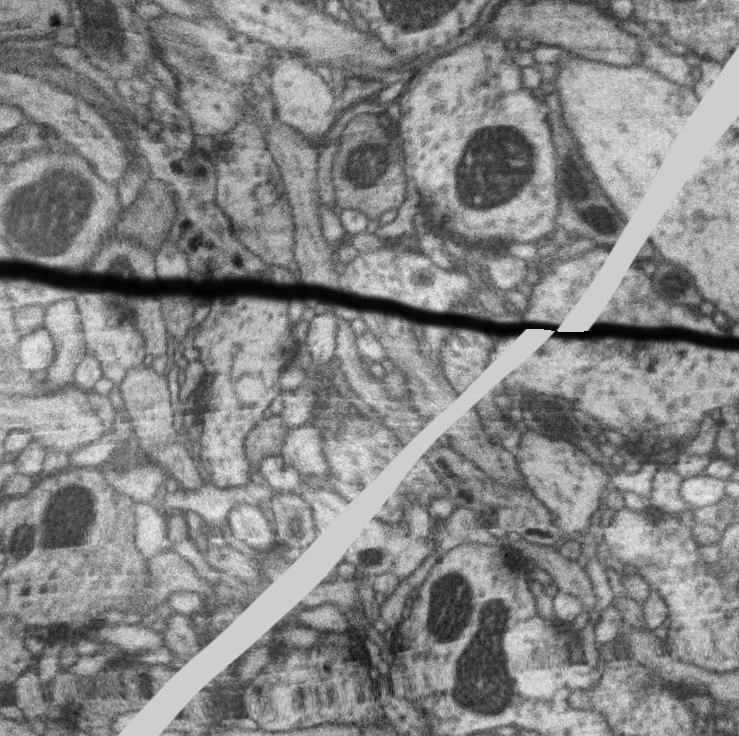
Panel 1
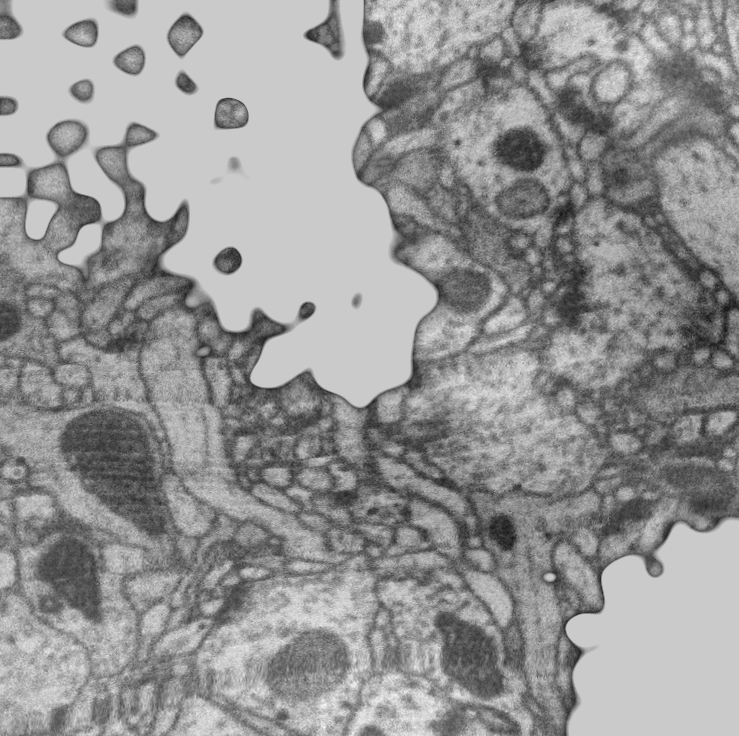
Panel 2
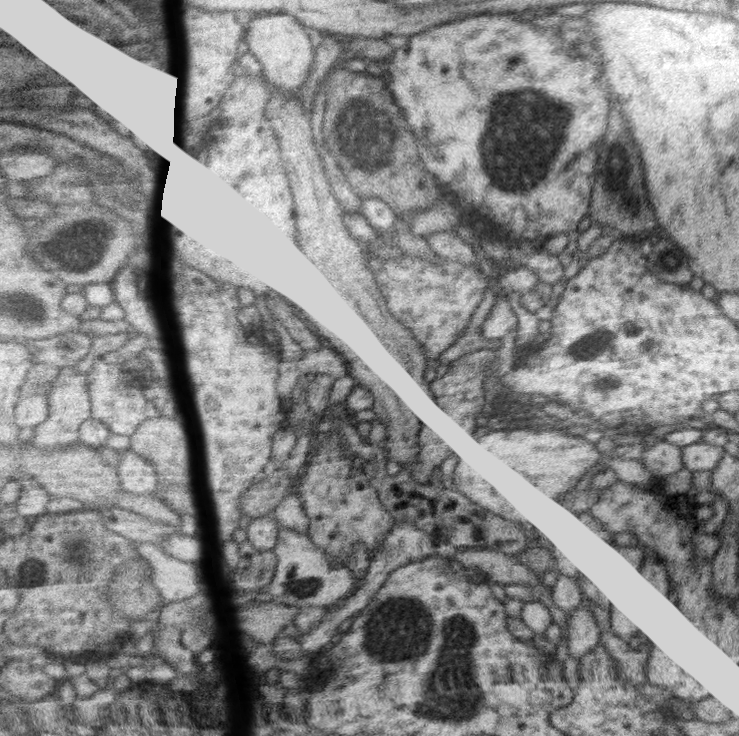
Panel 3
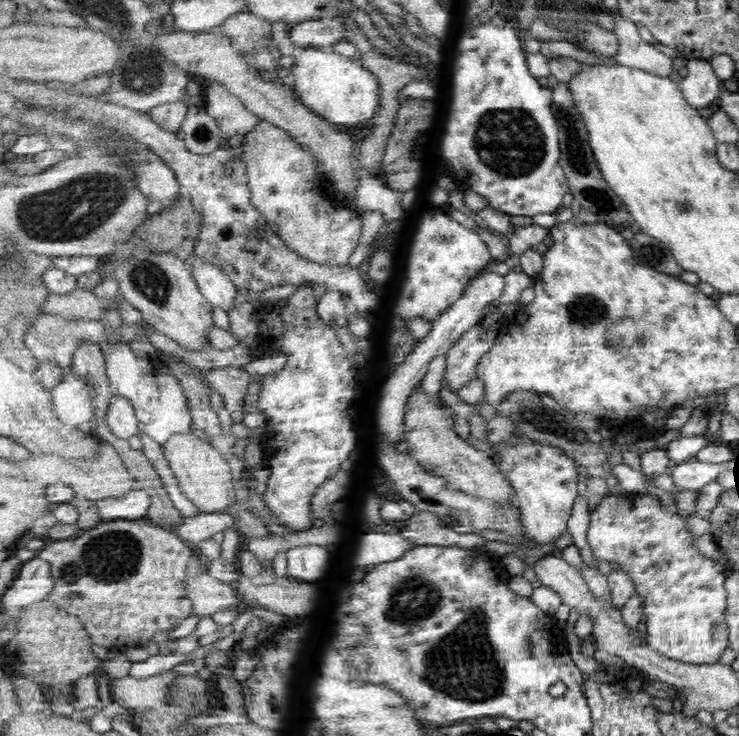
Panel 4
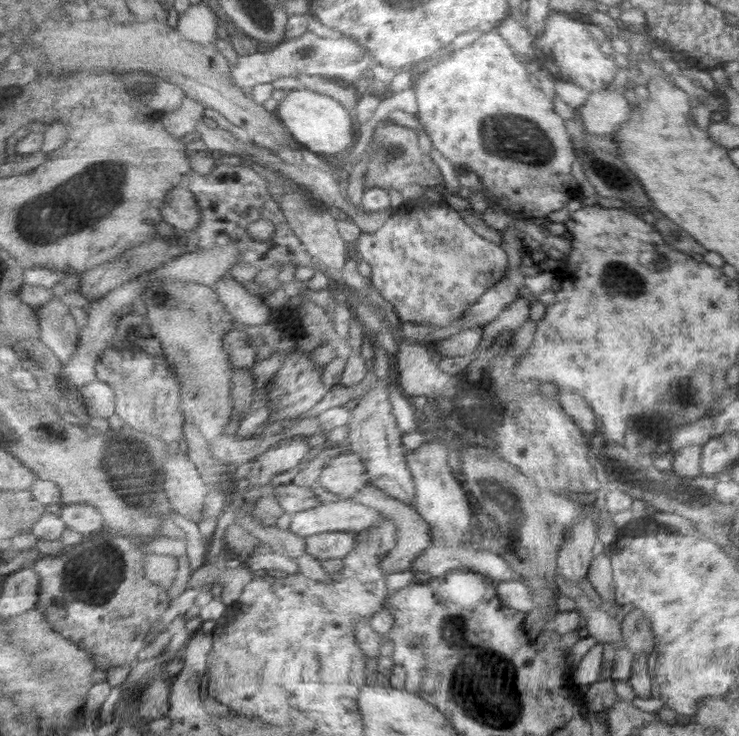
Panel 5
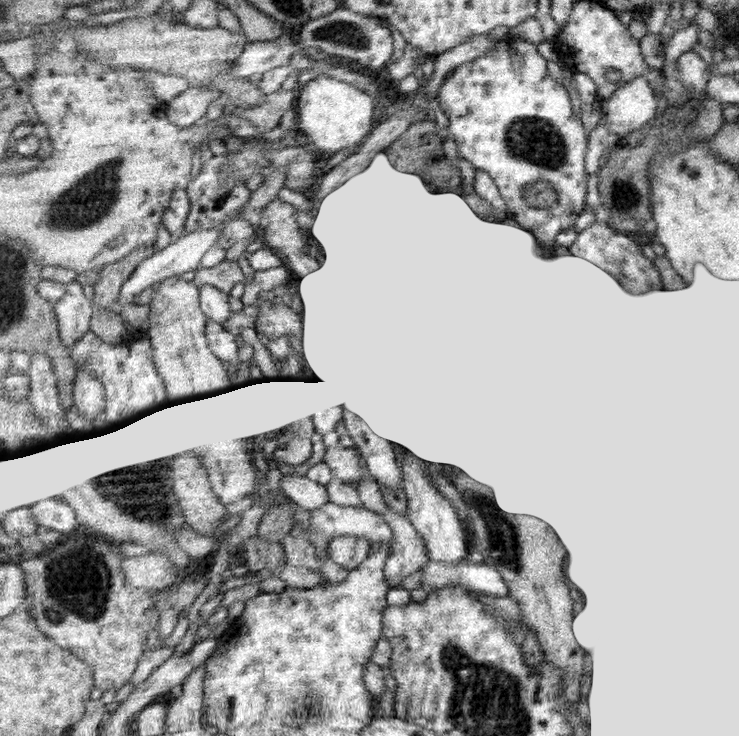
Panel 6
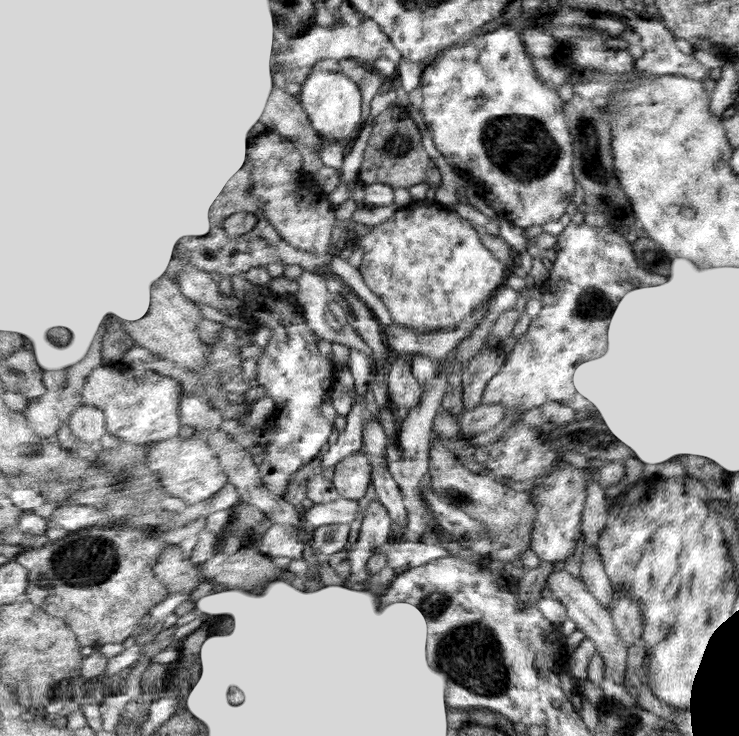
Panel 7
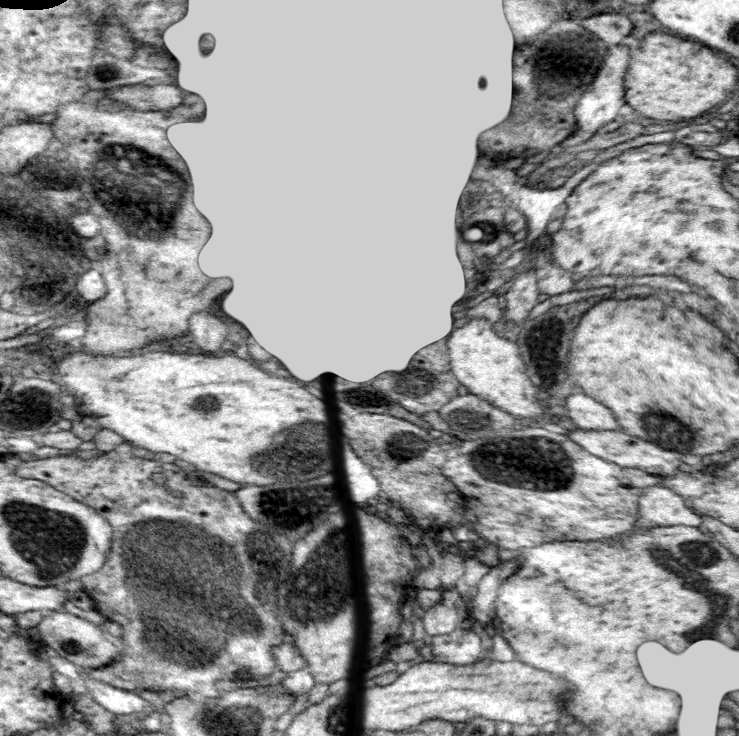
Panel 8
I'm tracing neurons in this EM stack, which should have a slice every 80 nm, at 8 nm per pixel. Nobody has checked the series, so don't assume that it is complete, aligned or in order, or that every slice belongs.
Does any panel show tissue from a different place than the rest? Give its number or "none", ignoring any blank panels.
8

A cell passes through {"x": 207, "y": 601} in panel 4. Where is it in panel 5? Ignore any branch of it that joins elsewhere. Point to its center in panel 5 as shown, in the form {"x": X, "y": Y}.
{"x": 161, "y": 569}

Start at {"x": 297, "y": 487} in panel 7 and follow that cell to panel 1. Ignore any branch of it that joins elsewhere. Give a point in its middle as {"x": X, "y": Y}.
{"x": 268, "y": 438}

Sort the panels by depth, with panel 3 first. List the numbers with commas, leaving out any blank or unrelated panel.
3, 1, 4, 7, 5, 6, 2

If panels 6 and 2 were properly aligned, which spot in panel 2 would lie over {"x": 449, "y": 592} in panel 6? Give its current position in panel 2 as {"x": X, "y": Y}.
{"x": 443, "y": 566}

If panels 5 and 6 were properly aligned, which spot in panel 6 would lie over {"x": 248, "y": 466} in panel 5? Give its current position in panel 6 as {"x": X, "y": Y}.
{"x": 262, "y": 455}

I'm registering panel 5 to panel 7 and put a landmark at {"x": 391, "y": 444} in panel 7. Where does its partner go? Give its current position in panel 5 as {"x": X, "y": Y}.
{"x": 404, "y": 430}

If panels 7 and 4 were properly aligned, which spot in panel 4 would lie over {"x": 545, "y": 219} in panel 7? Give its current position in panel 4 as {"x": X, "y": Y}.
{"x": 539, "y": 212}

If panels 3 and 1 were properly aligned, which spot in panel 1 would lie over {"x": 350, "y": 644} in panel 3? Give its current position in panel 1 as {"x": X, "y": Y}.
{"x": 415, "y": 619}

